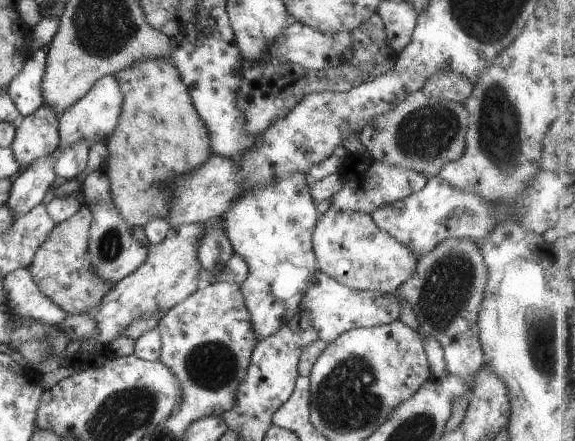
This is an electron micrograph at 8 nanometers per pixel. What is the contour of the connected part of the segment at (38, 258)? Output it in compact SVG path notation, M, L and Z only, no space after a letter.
M81 205L71 217L51 229L45 241L37 247L29 266L25 267L31 279L35 281L39 293L67 314L89 313L89 309L99 305L101 297L114 285L97 277L89 267L87 239L91 221L88 207Z

